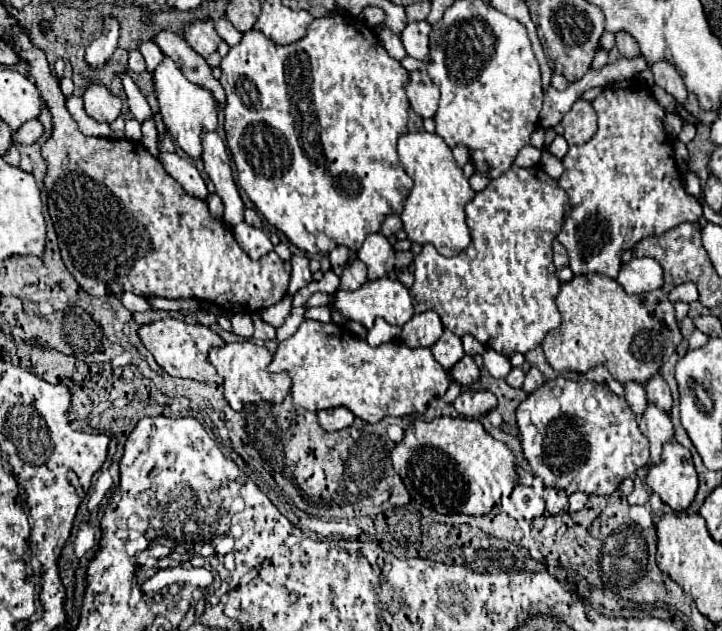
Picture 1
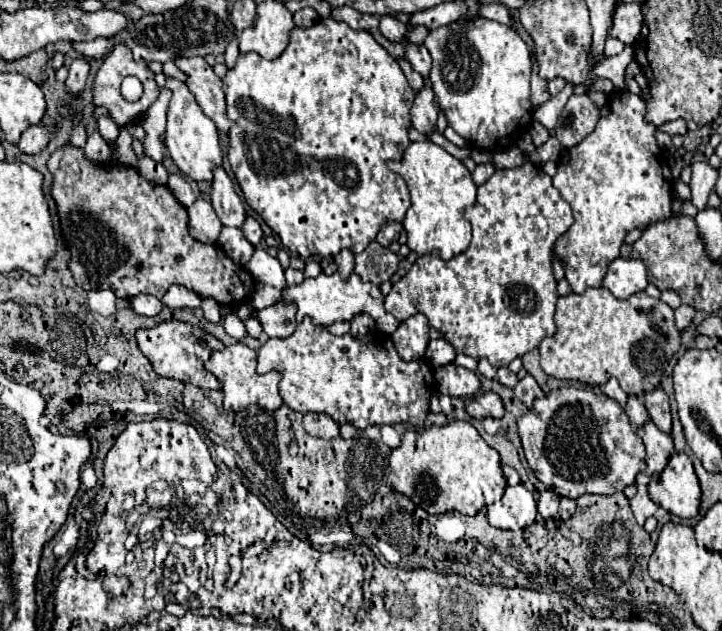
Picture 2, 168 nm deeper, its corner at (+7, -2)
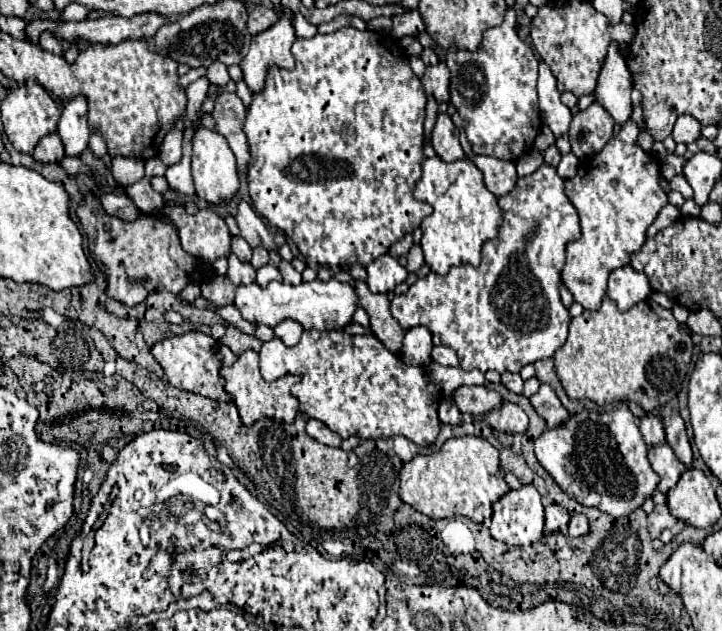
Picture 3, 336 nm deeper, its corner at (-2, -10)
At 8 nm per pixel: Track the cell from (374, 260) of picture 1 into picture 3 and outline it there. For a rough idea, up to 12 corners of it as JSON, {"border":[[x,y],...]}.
{"border":[[383,254],[367,266],[371,292],[389,292],[405,282],[407,270]]}

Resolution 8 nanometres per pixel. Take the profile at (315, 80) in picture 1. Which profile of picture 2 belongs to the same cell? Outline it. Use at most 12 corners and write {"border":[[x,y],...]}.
{"border":[[318,20],[224,76],[248,206],[302,260],[410,206],[414,90]]}

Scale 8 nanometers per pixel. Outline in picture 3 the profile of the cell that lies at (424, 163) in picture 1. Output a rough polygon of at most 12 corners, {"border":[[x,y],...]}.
{"border":[[423,160],[421,248],[437,274],[479,266],[501,210],[473,162]]}

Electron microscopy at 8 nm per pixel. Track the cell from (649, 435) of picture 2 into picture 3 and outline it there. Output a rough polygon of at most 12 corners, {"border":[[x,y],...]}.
{"border":[[667,444],[649,448],[649,462],[661,478],[657,488],[671,490],[687,470]]}

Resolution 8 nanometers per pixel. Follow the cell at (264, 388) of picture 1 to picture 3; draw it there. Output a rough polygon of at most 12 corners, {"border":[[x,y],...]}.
{"border":[[257,352],[225,366],[225,390],[241,422],[259,418],[293,422],[297,376],[265,382]]}

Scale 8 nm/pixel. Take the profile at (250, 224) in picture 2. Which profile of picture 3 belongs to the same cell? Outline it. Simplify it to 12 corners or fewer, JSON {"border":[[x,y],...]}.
{"border":[[263,246],[253,250],[251,266],[261,268],[269,260],[269,250]]}

